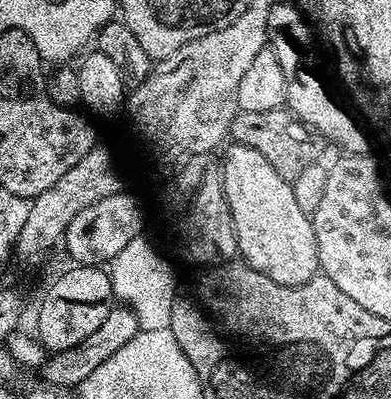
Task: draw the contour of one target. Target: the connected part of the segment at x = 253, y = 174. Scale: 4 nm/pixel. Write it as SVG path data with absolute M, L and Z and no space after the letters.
M235 143L230 147L226 158L221 158L220 164L224 195L228 199L241 260L251 265L256 271L260 271L260 275L268 275L268 279L272 279L275 283L281 285L308 283L308 279L317 277L320 273L316 251L316 231L311 214L304 212L300 203L296 203L293 184L286 181L259 151Z

